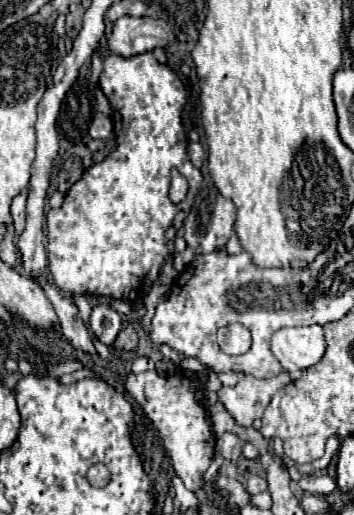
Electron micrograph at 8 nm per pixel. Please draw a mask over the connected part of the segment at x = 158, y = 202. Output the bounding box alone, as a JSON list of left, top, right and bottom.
[46,51,202,303]

